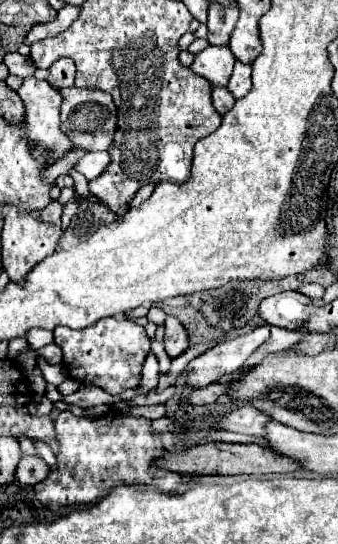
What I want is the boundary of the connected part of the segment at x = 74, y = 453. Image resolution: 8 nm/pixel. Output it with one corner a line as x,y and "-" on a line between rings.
62,411
54,421
54,429
60,447
56,469
50,469
48,477
34,487
38,501
50,511
92,505
116,487
136,485
132,481
148,481
152,477
152,459
164,451
162,439
150,433
148,419
128,417
118,411
106,413
104,417
76,417
70,411

